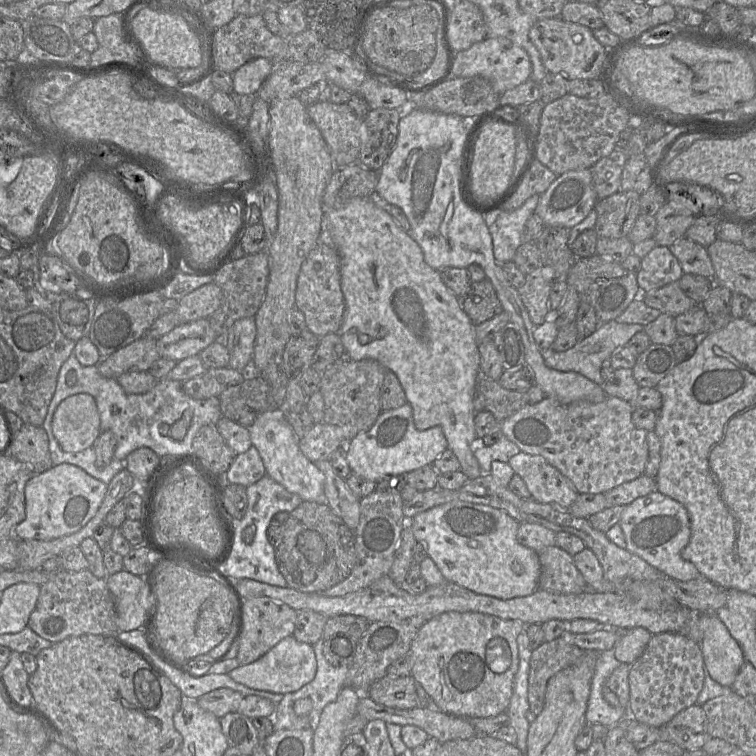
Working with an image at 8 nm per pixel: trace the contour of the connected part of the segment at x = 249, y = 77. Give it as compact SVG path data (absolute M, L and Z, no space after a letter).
M264 57L251 59L233 72L233 92L256 96L261 85L271 72L272 64L268 59Z

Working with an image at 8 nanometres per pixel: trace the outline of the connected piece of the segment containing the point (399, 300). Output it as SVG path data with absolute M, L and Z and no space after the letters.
M375 188L375 194L372 196L353 197L337 208L325 208L325 234L332 239L333 245L340 256L341 289L345 300L345 313L338 333L345 347L345 357L355 361L373 359L378 361L388 371L392 371L398 377L405 391L407 403L412 407L416 429L423 431L435 426L440 426L447 440L447 449L451 450L459 460L460 471L462 471L469 480L473 480L482 475L480 465L473 454L473 447L475 447L477 439L474 424L476 412L473 405L473 393L480 379L480 375L482 375L480 370L479 343L476 339L475 326L463 310L461 299L445 285L440 272L425 262L424 254L419 244L397 224L392 215L384 208L384 206L388 204L388 202L380 198Z

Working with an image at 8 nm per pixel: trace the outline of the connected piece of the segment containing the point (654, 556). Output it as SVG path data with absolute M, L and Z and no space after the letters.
M658 490L638 497L624 507L619 524L623 530L626 549L645 560L669 578L690 581L700 577L696 566L681 556L690 540L690 517L686 508L678 501Z

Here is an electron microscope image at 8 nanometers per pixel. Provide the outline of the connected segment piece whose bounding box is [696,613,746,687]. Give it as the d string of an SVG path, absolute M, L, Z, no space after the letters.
M703 613L696 615L699 615L699 626L703 633L700 645L706 672L720 685L731 687L740 668L746 661L743 651L716 614Z

